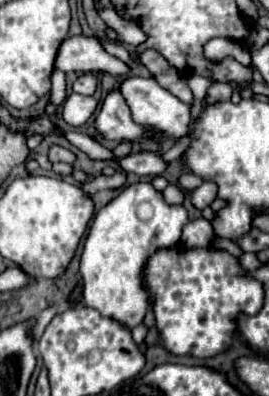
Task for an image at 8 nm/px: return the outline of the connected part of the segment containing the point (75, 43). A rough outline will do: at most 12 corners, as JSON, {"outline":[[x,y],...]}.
{"outline":[[67,37],[55,67],[75,73],[129,75],[97,37]]}

